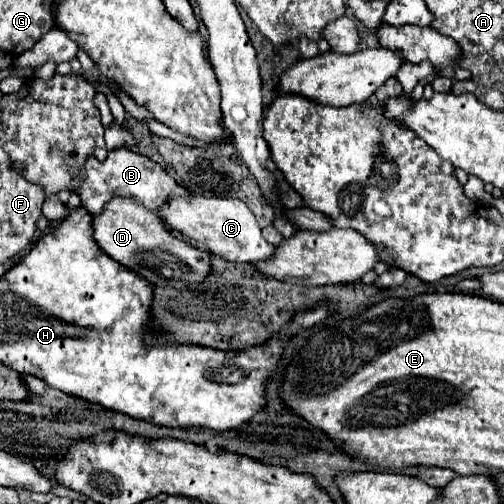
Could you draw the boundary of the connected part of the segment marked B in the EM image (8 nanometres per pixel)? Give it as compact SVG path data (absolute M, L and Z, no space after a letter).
M127 148L111 150L105 162L99 162L95 156L91 156L85 162L85 172L87 176L75 192L81 196L81 206L85 206L93 216L101 214L105 204L113 196L125 196L137 200L155 214L159 214L159 208L163 208L163 204L167 204L167 200L173 196L193 196L185 186L179 186L157 162Z

